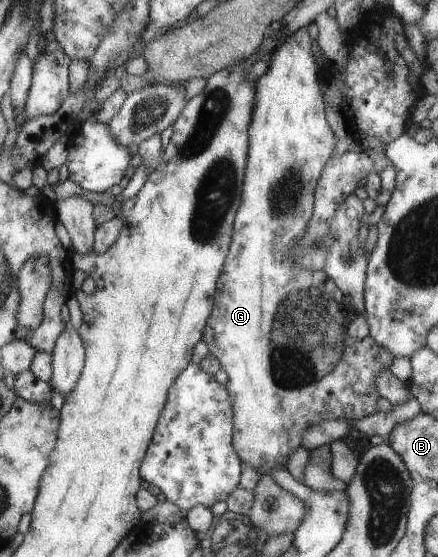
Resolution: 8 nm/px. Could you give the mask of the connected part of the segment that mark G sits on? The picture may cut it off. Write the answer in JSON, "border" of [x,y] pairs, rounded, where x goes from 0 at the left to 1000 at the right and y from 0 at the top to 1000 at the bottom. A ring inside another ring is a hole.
{"border":[[[685,50],[667,63],[651,68],[646,79],[632,79],[612,97],[610,122],[598,136],[582,144],[584,183],[580,201],[573,205],[573,221],[566,226],[571,242],[571,260],[566,262],[566,312],[557,312],[557,363],[548,363],[548,384],[539,384],[539,420],[530,420],[530,442],[521,445],[521,470],[511,470],[511,492],[502,492],[502,521],[493,528],[493,549],[484,549],[484,571],[475,575],[475,585],[466,585],[466,596],[479,596],[470,607],[475,630],[498,646],[500,657],[521,675],[514,693],[534,740],[534,785],[530,795],[537,810],[543,811],[548,824],[559,833],[568,833],[598,855],[616,851],[635,837],[653,840],[653,822],[662,811],[689,801],[689,779],[703,765],[731,761],[749,754],[822,754],[863,738],[865,700],[861,697],[861,679],[879,664],[888,664],[895,652],[895,636],[877,628],[872,621],[854,614],[845,603],[826,610],[804,607],[792,601],[785,591],[785,578],[804,575],[804,557],[790,560],[785,553],[785,528],[765,513],[737,485],[699,485],[699,481],[667,481],[667,470],[658,463],[662,445],[671,434],[694,420],[694,409],[708,395],[715,377],[717,341],[726,330],[726,320],[740,302],[740,294],[763,275],[767,248],[744,223],[740,212],[740,187],[735,187],[735,162],[726,154],[726,129],[717,104],[708,97],[708,65],[703,54]]]}

